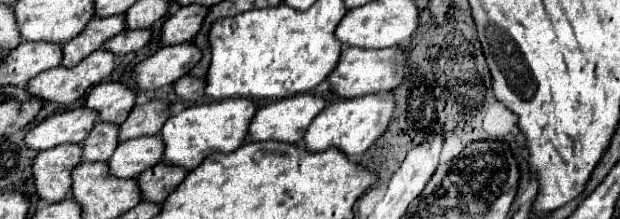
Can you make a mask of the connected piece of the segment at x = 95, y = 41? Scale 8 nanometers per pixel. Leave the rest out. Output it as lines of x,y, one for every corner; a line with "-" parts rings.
107,16
107,18
93,18
85,30
63,44
63,62
61,66
69,68
81,62
87,54
99,50
103,42
119,32
125,30
125,16

